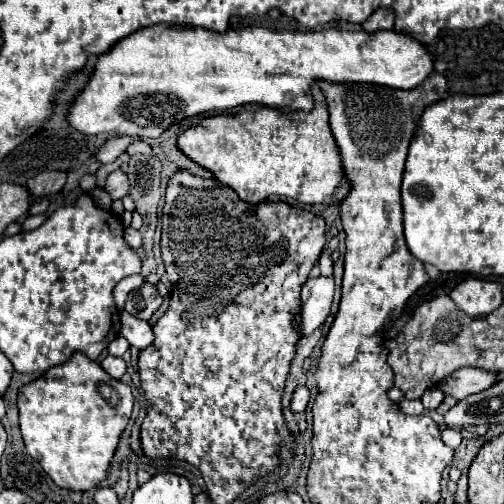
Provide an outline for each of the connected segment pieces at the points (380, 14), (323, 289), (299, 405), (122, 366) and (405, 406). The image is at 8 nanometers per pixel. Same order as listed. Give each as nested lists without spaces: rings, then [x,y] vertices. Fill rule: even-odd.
[[[388,8],[376,10],[364,24],[362,28],[366,32],[376,32],[376,30],[392,30],[394,28],[394,12]]]
[[[332,276],[308,278],[302,286],[302,312],[300,312],[300,336],[310,336],[316,328],[322,326],[330,314],[334,296]]]
[[[298,386],[298,388],[294,390],[292,400],[290,400],[290,410],[292,410],[294,414],[304,412],[304,410],[306,410],[306,404],[308,404],[308,398],[310,398],[310,390],[308,390],[306,386]]]
[[[106,356],[102,360],[102,368],[112,376],[112,378],[120,378],[126,372],[126,362],[122,358],[116,356]]]
[[[402,400],[402,402],[398,402],[398,406],[406,414],[424,414],[424,406],[420,400]]]

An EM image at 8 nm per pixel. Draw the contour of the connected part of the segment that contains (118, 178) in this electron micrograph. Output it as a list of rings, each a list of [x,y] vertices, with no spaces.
[[[114,170],[114,172],[108,174],[108,178],[106,178],[102,188],[110,194],[112,200],[120,200],[120,198],[124,198],[128,194],[128,188],[130,188],[128,176],[122,170]]]

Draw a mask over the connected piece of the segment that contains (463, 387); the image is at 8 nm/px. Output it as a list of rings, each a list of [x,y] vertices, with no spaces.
[[[460,368],[450,378],[440,382],[440,388],[446,392],[446,396],[454,396],[456,400],[466,398],[468,394],[482,392],[498,382],[498,372],[486,372],[482,368]]]

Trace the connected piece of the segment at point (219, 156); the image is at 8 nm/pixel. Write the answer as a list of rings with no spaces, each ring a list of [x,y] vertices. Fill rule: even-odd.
[[[318,84],[312,86],[312,94],[314,94],[314,110],[310,114],[300,112],[298,116],[290,116],[290,114],[280,114],[278,110],[272,108],[260,108],[254,112],[244,110],[240,114],[206,116],[202,118],[200,124],[190,126],[186,132],[182,132],[178,136],[176,146],[184,156],[194,160],[202,168],[210,170],[216,180],[238,192],[240,200],[244,202],[258,204],[266,200],[270,194],[278,194],[294,198],[302,204],[340,204],[348,196],[350,184],[348,178],[344,176],[340,150],[336,146],[336,140],[328,124],[326,98]]]

